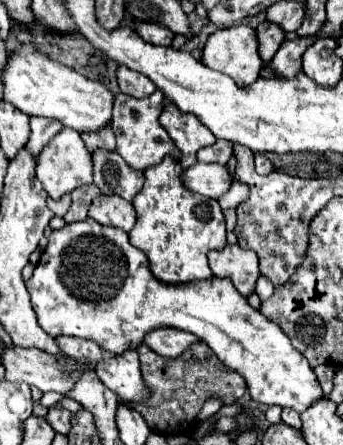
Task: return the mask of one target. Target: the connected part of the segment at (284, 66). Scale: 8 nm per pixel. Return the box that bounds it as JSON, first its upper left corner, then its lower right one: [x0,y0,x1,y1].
[272,37,312,77]

